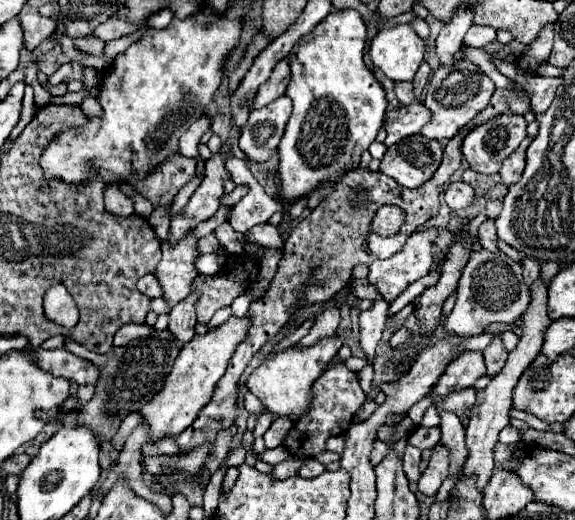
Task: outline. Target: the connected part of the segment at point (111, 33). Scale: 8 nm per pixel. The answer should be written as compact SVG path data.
M109 18L107 22L103 22L103 24L97 26L95 36L101 38L101 40L105 40L105 42L109 42L109 40L113 40L113 38L121 38L121 36L125 36L125 34L135 32L135 30L139 30L141 26L145 26L145 24L139 24L137 28L129 28L129 24L121 24L121 20L117 20L117 18Z

